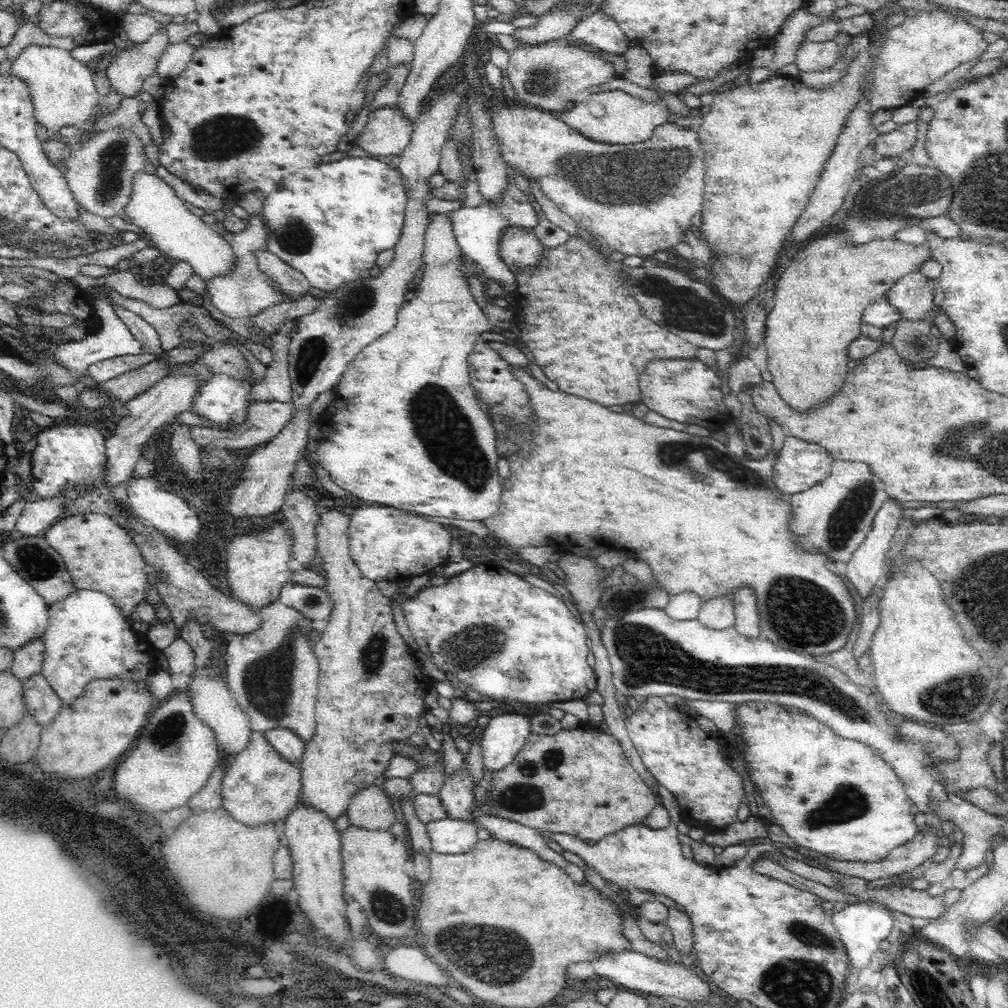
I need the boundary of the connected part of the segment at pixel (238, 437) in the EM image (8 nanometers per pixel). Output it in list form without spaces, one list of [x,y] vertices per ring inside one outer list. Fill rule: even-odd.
[[[260,401],[250,403],[242,415],[241,421],[235,425],[234,430],[216,431],[212,428],[199,428],[192,426],[193,438],[196,444],[203,446],[219,446],[219,448],[232,448],[246,452],[262,443],[267,443],[278,435],[291,420],[293,409],[292,402],[282,401]]]

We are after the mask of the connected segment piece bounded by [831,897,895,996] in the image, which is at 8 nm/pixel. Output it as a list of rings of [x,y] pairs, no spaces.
[[[876,897],[858,903],[847,903],[840,912],[836,912],[831,918],[846,951],[848,951],[848,957],[851,958],[853,971],[848,978],[848,988],[846,988],[846,994],[850,996],[854,991],[858,972],[868,966],[872,958],[877,955],[882,941],[890,935],[895,922],[887,906],[882,901],[878,901]]]

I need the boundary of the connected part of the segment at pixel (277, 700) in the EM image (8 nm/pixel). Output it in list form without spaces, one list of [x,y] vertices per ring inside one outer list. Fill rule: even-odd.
[[[279,600],[260,610],[258,619],[259,623],[252,632],[234,634],[228,642],[224,656],[228,682],[226,688],[248,717],[251,729],[266,732],[269,728],[284,725],[296,729],[307,742],[312,737],[315,725],[315,704],[320,678],[320,663],[314,653],[315,639],[310,638],[310,632],[319,627],[319,624],[312,617],[283,605]]]

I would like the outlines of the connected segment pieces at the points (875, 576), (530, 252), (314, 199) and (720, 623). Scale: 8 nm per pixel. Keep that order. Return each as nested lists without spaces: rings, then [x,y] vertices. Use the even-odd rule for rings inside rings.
[[[888,497],[881,505],[880,510],[876,512],[874,520],[870,525],[870,530],[866,533],[860,546],[850,555],[845,562],[845,571],[843,572],[846,585],[855,602],[860,605],[864,603],[878,588],[883,576],[883,564],[886,560],[886,552],[891,538],[895,535],[898,523],[903,518],[905,512],[902,501],[896,497]]]
[[[514,226],[502,232],[499,238],[500,255],[512,274],[524,270],[525,266],[533,263],[542,252],[533,232],[523,232]]]
[[[344,157],[343,159],[323,163],[318,168],[308,168],[296,175],[296,179],[291,181],[290,185],[284,186],[282,190],[276,190],[272,196],[265,197],[263,208],[261,209],[264,219],[268,221],[270,227],[270,238],[268,238],[267,252],[273,254],[294,271],[298,271],[308,281],[309,286],[324,290],[324,292],[336,288],[336,285],[342,284],[345,280],[365,279],[370,277],[369,271],[375,265],[375,261],[379,252],[384,249],[394,248],[400,236],[400,231],[405,219],[405,206],[408,202],[407,198],[401,191],[401,178],[399,174],[393,170],[392,163],[384,164],[374,158],[366,157]]]
[[[712,595],[700,603],[697,619],[711,629],[732,626],[735,623],[732,600],[724,595]]]

